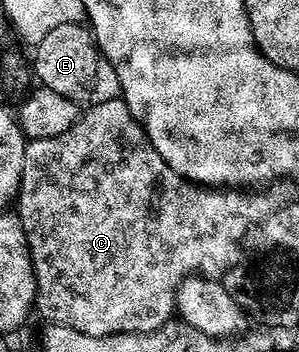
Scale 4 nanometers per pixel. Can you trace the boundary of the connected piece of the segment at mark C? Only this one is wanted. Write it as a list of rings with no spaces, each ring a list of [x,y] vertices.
[[[110,100],[100,104],[92,103],[91,109],[84,111],[79,120],[65,130],[65,134],[57,134],[57,138],[41,138],[28,140],[23,173],[19,183],[17,197],[17,215],[25,230],[25,238],[29,246],[29,254],[35,271],[35,307],[36,313],[44,316],[44,321],[61,326],[69,326],[81,334],[90,336],[112,336],[122,332],[152,332],[157,330],[176,315],[175,295],[179,284],[192,274],[208,278],[221,278],[231,269],[232,264],[239,259],[248,232],[262,225],[274,213],[277,207],[275,196],[283,192],[283,184],[276,182],[269,190],[240,190],[237,188],[208,188],[185,179],[149,142],[143,127],[133,118],[129,106],[122,100]]]

